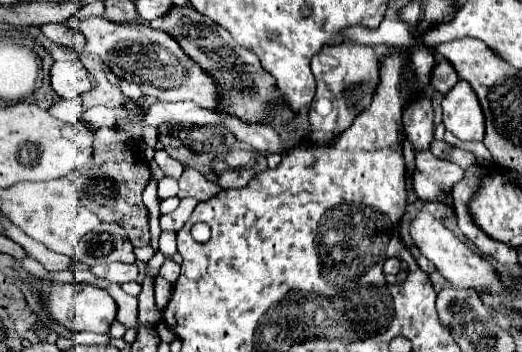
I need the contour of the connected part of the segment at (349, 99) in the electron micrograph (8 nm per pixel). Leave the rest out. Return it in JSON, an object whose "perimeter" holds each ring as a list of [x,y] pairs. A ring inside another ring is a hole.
{"perimeter":[[[341,42],[333,46],[325,46],[321,52],[317,52],[311,60],[311,72],[317,82],[317,92],[309,110],[309,122],[311,122],[311,132],[309,136],[313,140],[327,140],[327,138],[337,138],[341,132],[345,132],[351,122],[371,106],[373,94],[381,82],[381,62],[383,58],[391,52],[387,44],[379,46],[361,46],[353,42]],[[327,98],[331,100],[331,112],[327,116],[319,116],[315,112],[315,100]]]}

